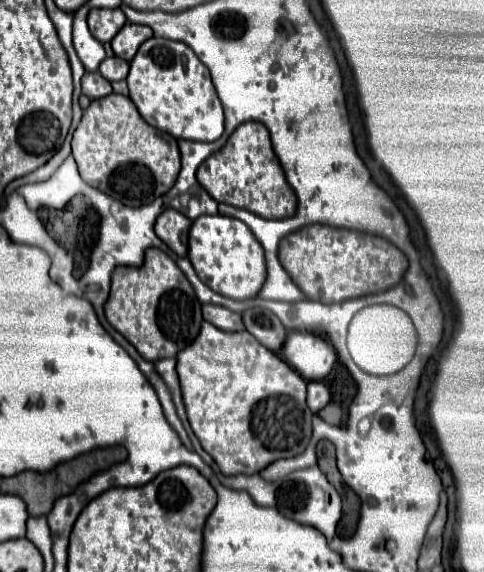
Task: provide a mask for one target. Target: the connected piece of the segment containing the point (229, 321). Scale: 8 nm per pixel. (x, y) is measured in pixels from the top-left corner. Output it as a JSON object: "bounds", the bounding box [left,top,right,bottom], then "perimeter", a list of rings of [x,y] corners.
{"bounds":[203,304,245,332],"perimeter":[[[205,304],[203,306],[203,318],[207,322],[211,322],[213,326],[225,330],[225,332],[241,332],[245,330],[243,322],[241,322],[241,314],[231,312],[223,306],[215,306],[215,304]]]}

